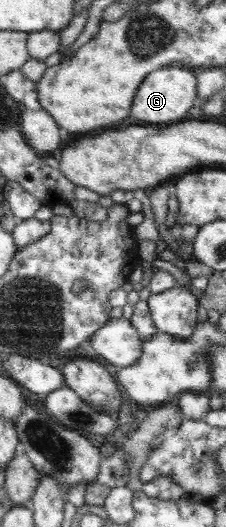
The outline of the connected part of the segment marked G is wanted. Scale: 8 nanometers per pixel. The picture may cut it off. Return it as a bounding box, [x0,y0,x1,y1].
[130,67,196,123]

